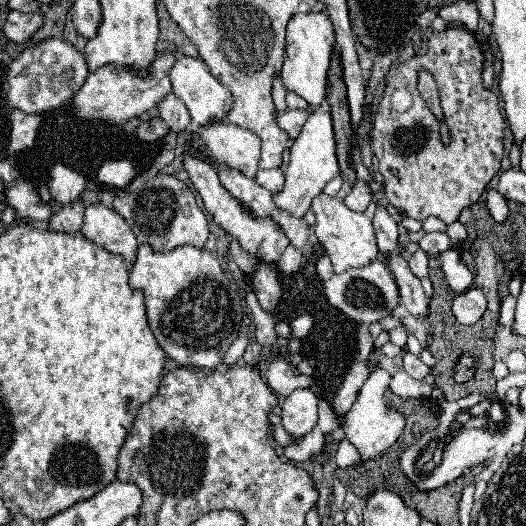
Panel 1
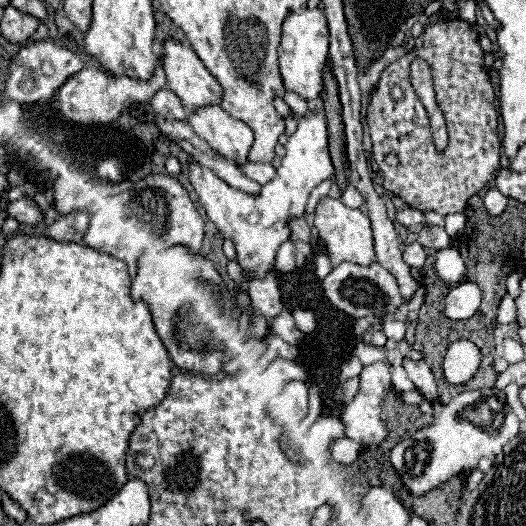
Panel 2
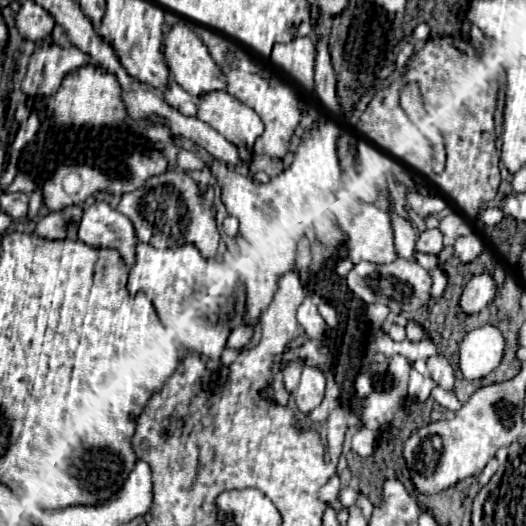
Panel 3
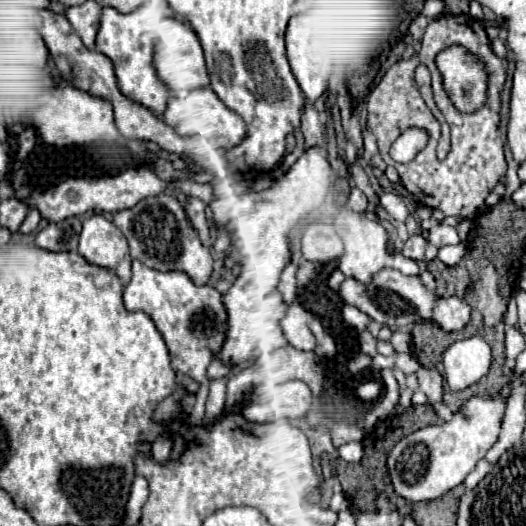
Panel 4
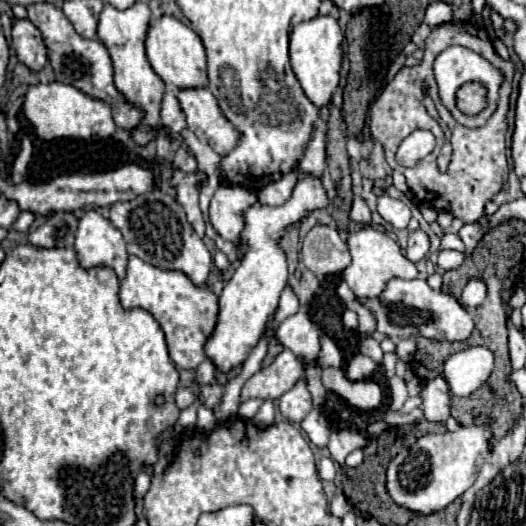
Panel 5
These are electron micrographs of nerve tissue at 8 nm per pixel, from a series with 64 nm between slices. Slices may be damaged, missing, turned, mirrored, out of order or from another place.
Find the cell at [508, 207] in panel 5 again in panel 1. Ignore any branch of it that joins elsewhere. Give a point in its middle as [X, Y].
[515, 185]

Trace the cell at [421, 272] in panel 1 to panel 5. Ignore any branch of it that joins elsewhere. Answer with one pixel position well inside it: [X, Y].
[419, 243]

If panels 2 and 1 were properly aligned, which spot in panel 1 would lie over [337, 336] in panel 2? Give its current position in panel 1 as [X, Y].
[342, 342]

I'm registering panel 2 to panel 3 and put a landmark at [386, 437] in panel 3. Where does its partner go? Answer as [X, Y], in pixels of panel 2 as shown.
[369, 445]

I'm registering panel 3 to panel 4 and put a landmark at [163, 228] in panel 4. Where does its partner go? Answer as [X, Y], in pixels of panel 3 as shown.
[170, 208]

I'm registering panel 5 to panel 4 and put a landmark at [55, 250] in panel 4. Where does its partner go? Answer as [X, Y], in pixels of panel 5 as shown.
[53, 243]

